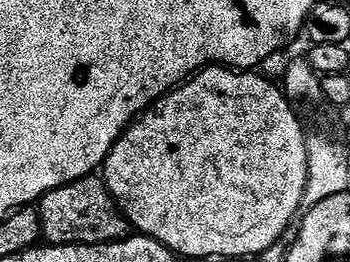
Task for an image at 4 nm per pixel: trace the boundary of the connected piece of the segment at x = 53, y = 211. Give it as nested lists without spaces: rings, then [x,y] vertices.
[[[99,176],[70,182],[43,195],[37,209],[41,216],[42,241],[53,246],[98,246],[101,242],[122,242],[133,230],[106,182]]]

